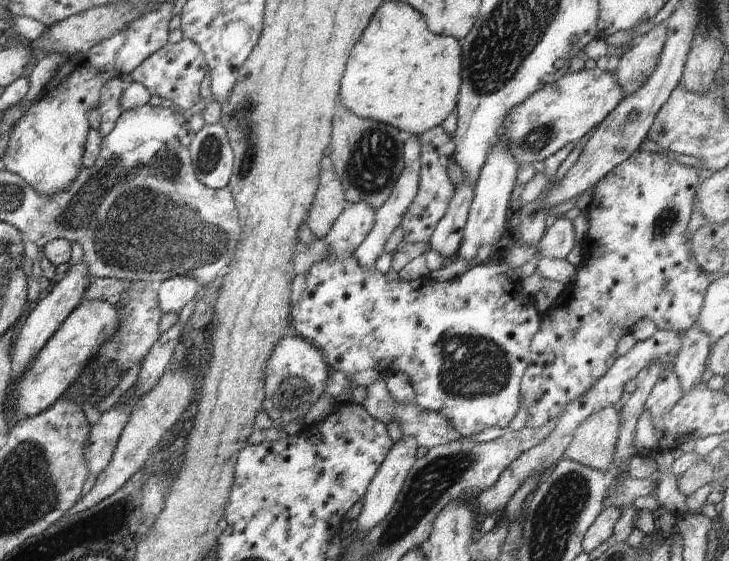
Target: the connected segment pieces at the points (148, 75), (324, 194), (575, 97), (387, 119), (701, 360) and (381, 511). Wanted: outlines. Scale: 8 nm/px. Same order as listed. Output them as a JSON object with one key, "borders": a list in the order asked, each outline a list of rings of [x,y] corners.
{"borders":[[[[182,39],[176,44],[166,43],[151,54],[138,68],[135,68],[128,76],[133,82],[142,84],[149,91],[151,96],[160,96],[173,102],[173,108],[180,113],[192,108],[200,102],[200,82],[208,70],[202,49],[190,39]]],[[[322,169],[313,205],[306,218],[308,228],[317,239],[323,239],[348,202],[339,176],[332,169]]],[[[598,67],[568,72],[510,109],[502,121],[498,142],[507,141],[508,150],[520,167],[542,162],[567,144],[576,144],[584,138],[624,97],[624,89],[618,84],[614,72],[603,72]]],[[[384,1],[372,15],[348,57],[340,86],[342,106],[360,118],[389,124],[415,136],[441,126],[456,108],[461,87],[462,51],[458,43],[457,38],[434,34],[427,25],[426,17],[404,1]]],[[[696,325],[685,332],[673,368],[681,384],[682,396],[703,382],[702,374],[707,369],[707,360],[713,342],[712,338]]],[[[403,435],[398,442],[392,445],[384,462],[380,465],[372,482],[368,485],[366,494],[363,496],[363,508],[359,517],[354,522],[354,527],[356,527],[358,533],[360,531],[368,532],[370,529],[373,529],[378,523],[381,523],[391,511],[400,490],[402,490],[402,485],[406,480],[407,474],[410,472],[410,468],[412,468],[414,462],[416,462],[417,457],[415,454],[417,448],[417,442],[408,435]]]]}

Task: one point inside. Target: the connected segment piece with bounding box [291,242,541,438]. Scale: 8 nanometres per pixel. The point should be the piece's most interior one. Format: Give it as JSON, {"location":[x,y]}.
{"location":[464,344]}

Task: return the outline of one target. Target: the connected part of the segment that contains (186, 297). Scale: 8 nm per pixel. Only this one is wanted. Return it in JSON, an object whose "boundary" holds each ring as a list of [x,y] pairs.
{"boundary":[[[175,276],[162,281],[157,290],[157,299],[163,313],[179,312],[190,302],[194,300],[196,293],[202,288],[202,285],[196,279]]]}

